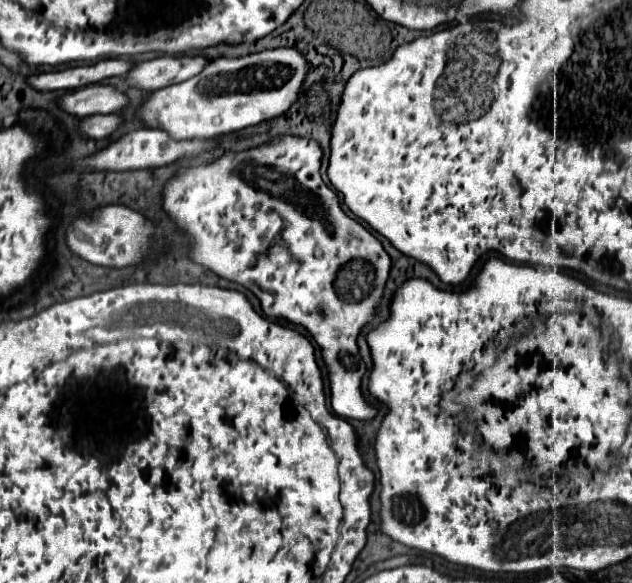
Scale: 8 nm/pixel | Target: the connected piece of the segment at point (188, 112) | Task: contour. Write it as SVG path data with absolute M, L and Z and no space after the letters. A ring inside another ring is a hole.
M294 47L266 49L232 59L220 57L200 75L150 93L140 117L148 127L164 129L174 139L208 139L234 133L284 115L300 99L308 71L308 59Z

